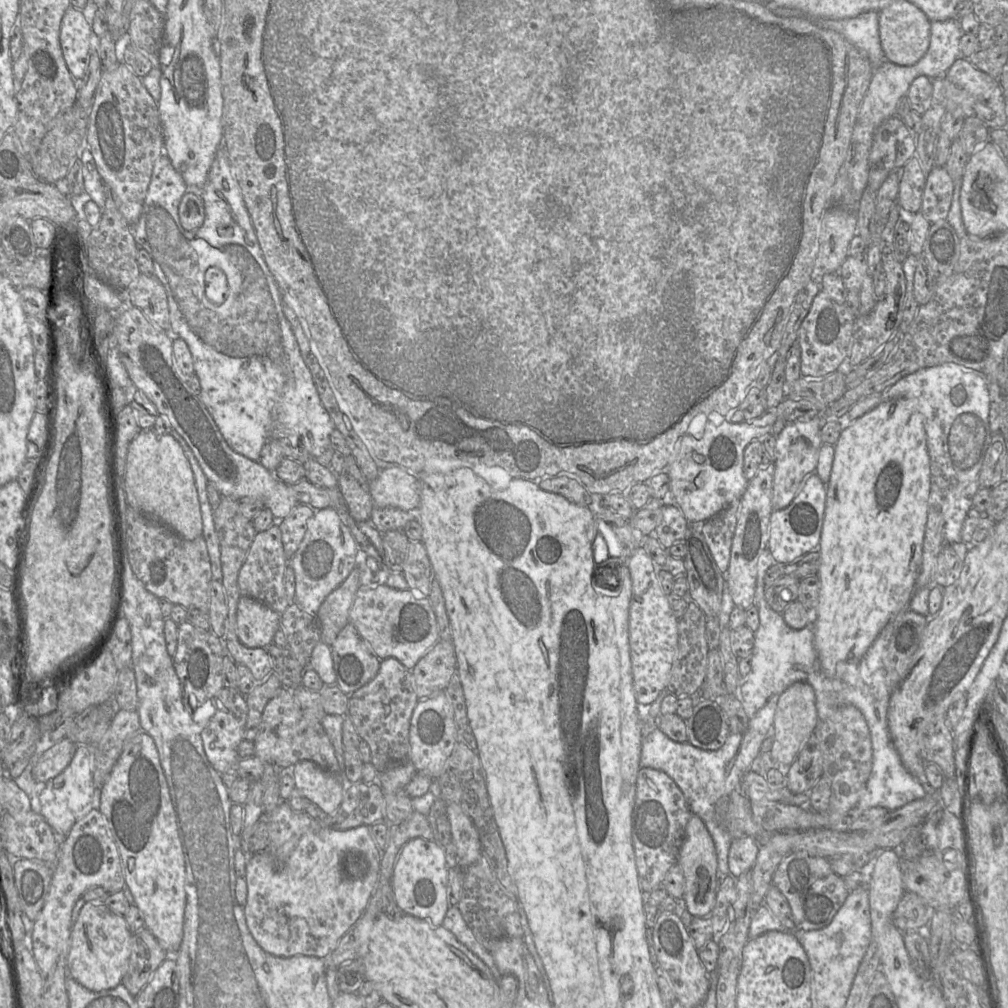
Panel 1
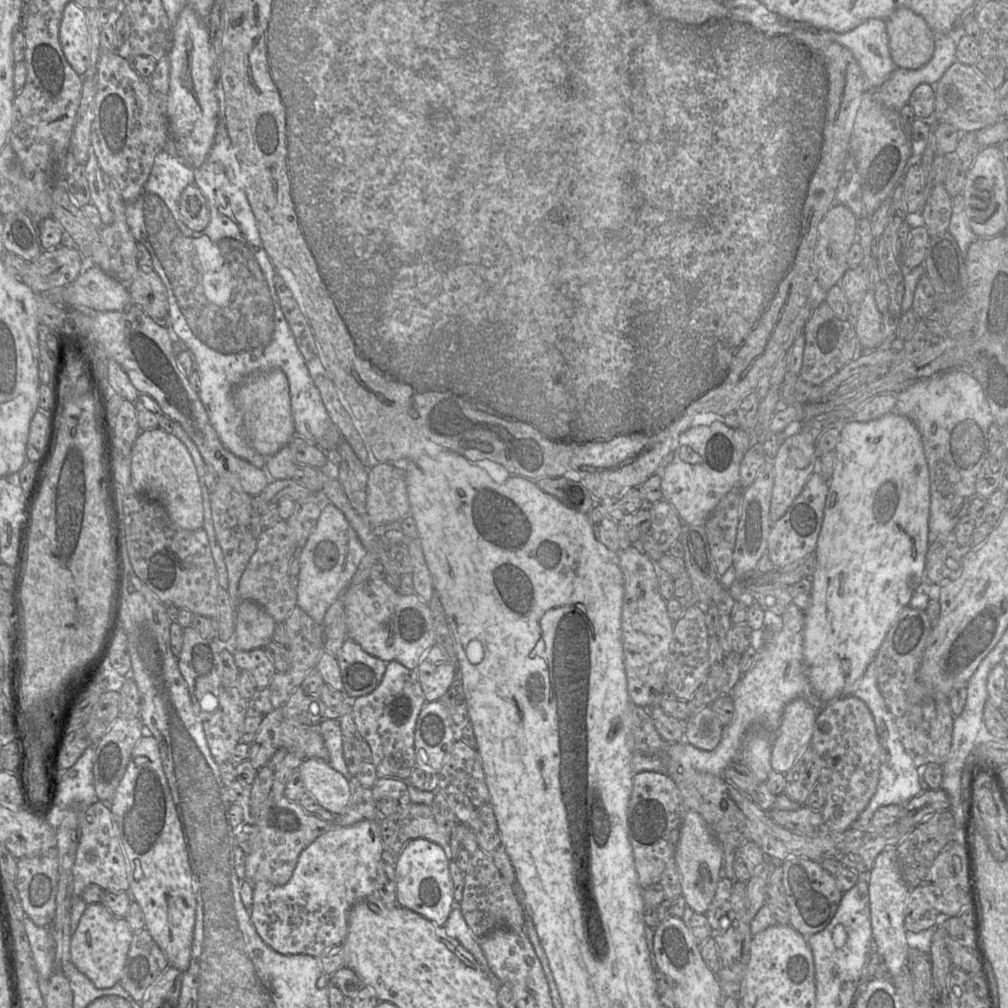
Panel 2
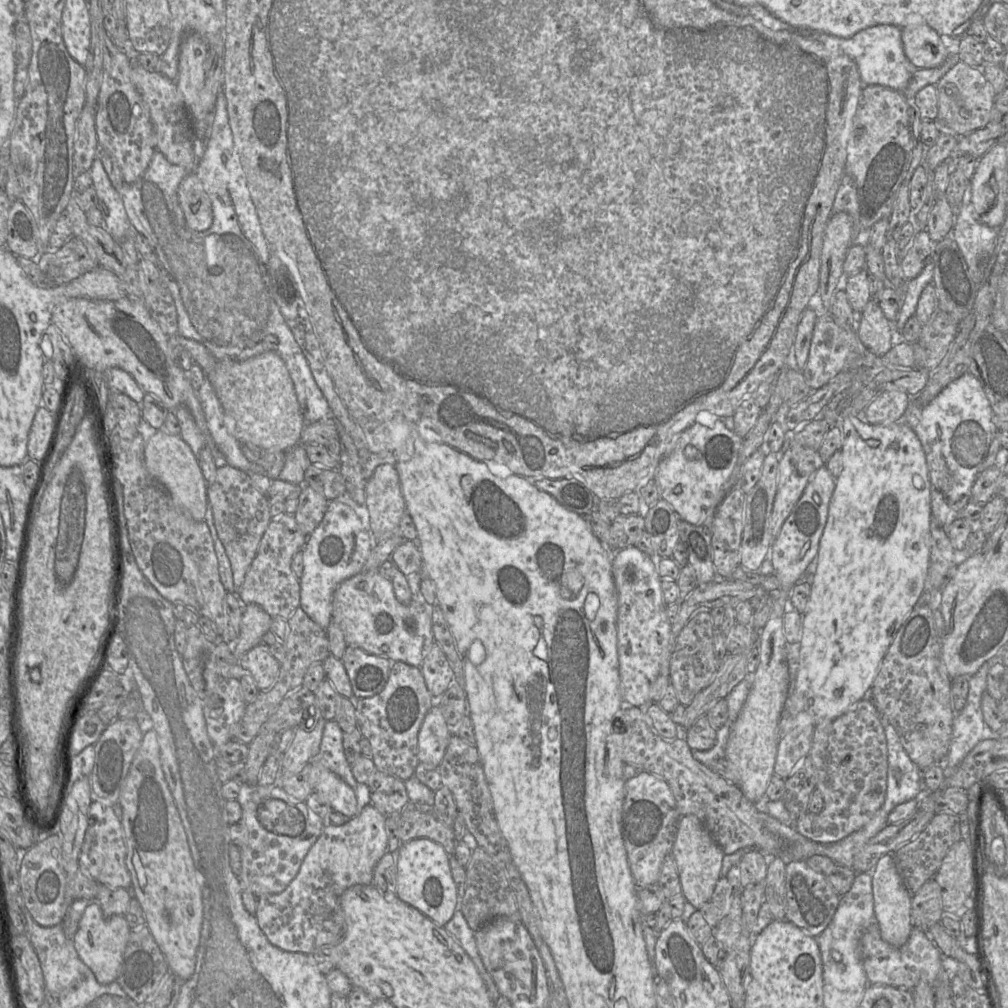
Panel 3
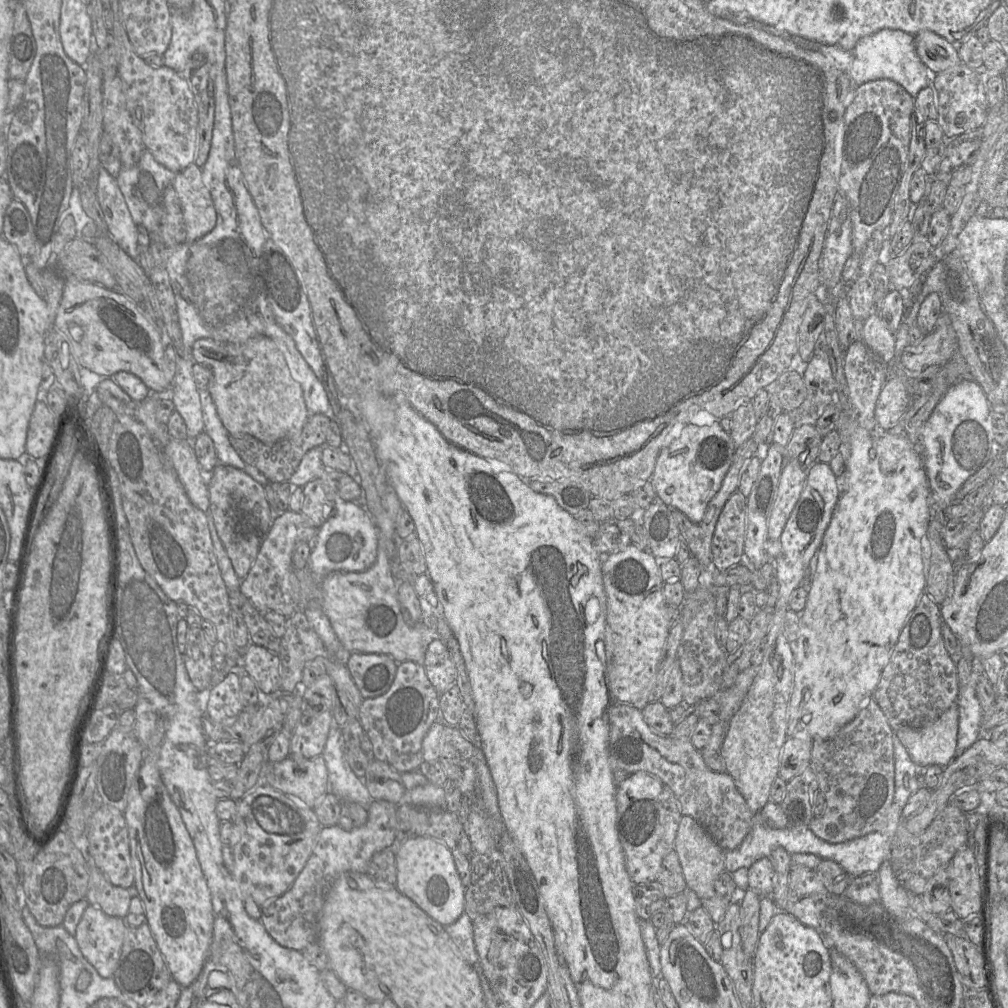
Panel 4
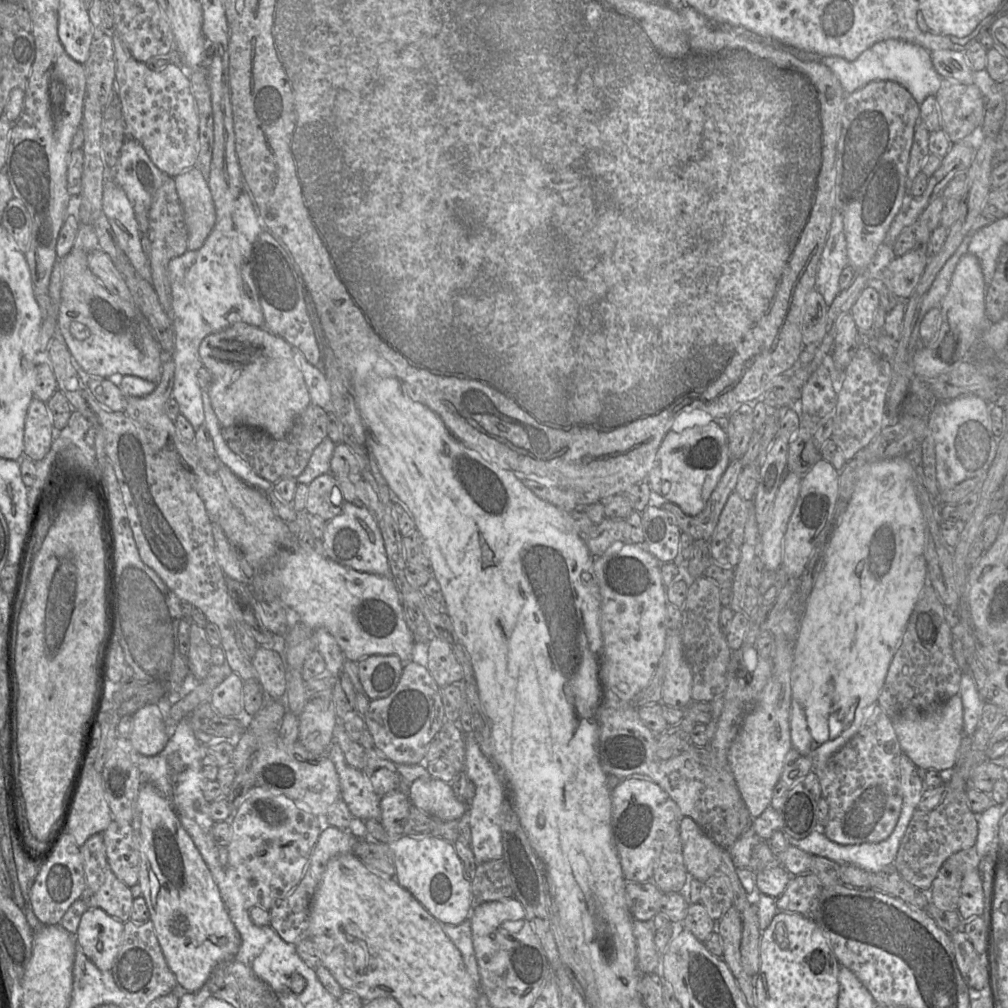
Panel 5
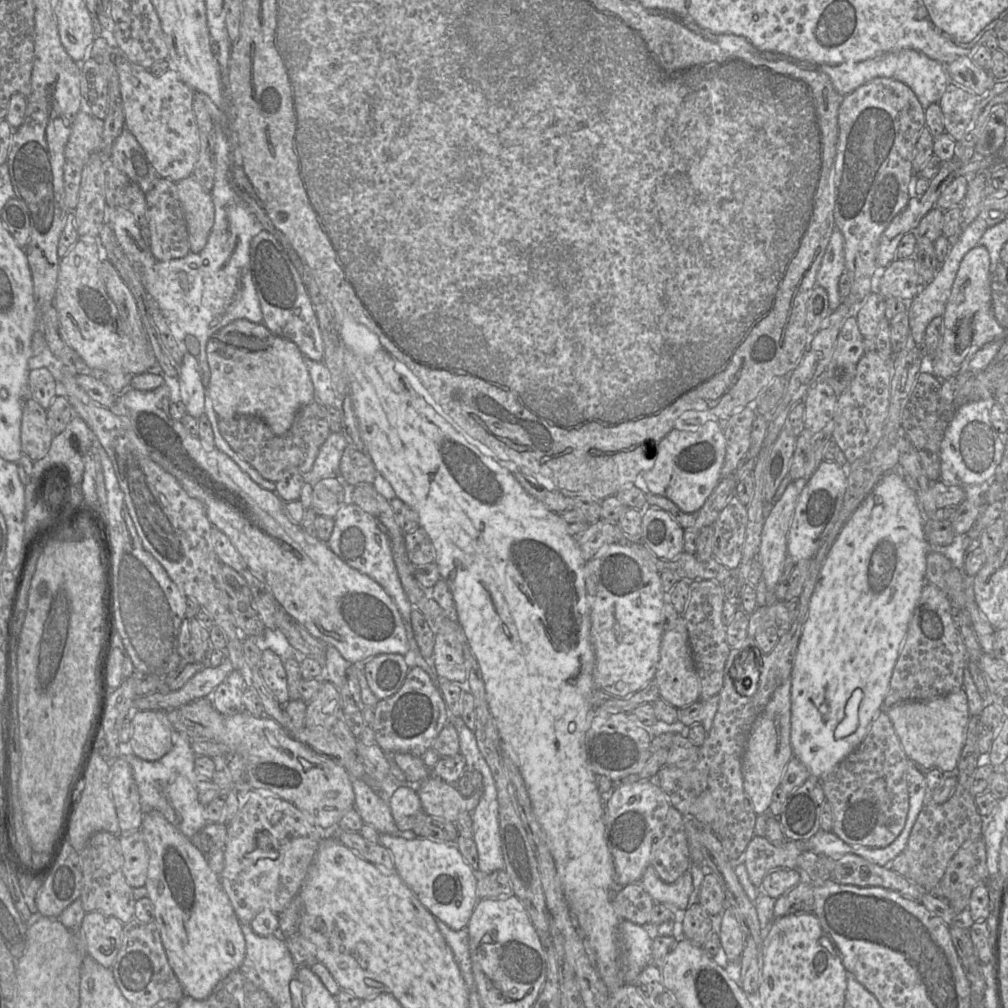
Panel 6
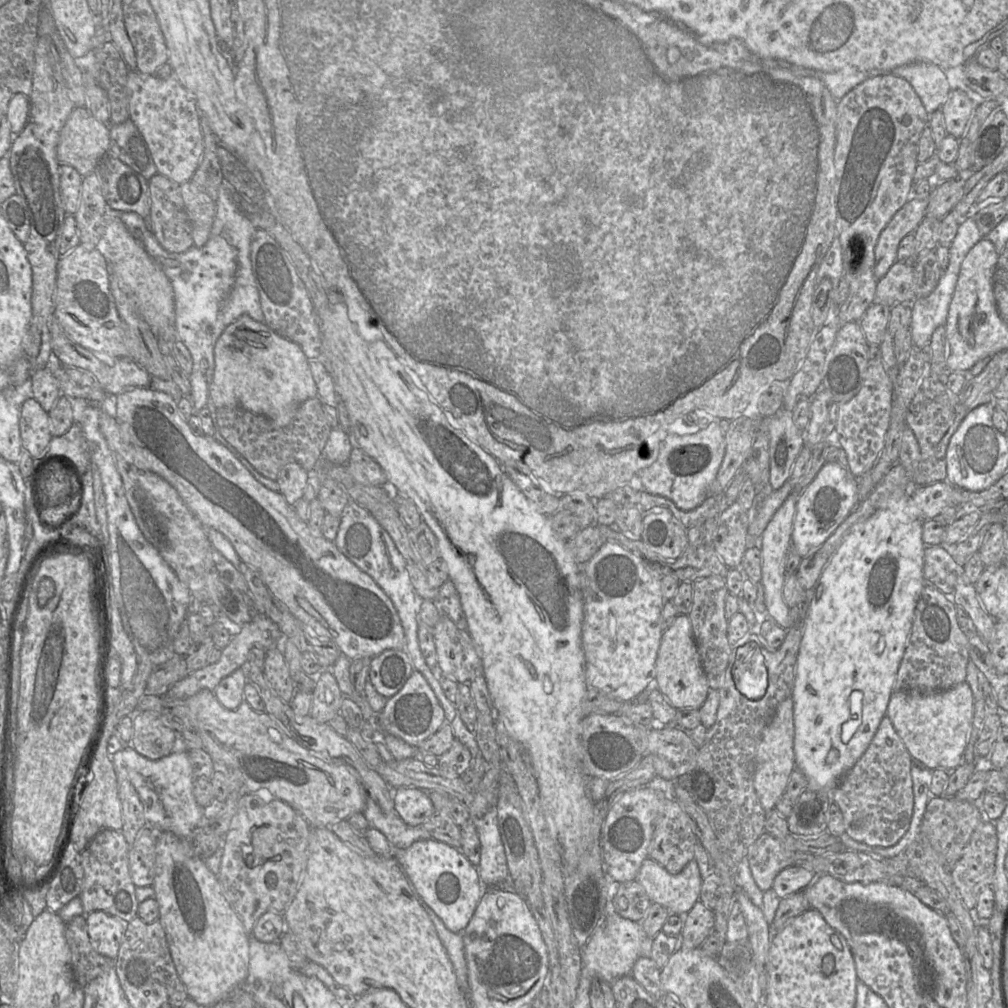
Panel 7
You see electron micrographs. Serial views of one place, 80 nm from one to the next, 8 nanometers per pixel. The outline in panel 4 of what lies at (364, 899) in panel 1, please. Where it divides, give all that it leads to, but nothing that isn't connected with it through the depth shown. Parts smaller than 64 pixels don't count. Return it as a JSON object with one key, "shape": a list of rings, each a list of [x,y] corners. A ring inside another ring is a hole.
{"shape":[[[373,800],[367,807],[368,818],[364,825],[355,826],[351,830],[345,830],[339,825],[322,827],[311,855],[292,886],[283,895],[261,906],[260,921],[277,944],[286,949],[301,952],[309,944],[318,941],[322,909],[333,882],[346,872],[366,873],[372,856],[393,844],[396,836],[396,811],[397,805],[392,802]]]}

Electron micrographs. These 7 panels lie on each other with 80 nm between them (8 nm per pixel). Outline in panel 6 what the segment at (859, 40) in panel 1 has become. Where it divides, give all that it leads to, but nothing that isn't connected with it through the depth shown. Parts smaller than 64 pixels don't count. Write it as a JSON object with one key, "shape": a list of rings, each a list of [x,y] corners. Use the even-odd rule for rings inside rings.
{"shape":[[[912,48],[886,53],[857,63],[820,65],[818,70],[828,75],[834,88],[842,97],[875,78],[890,78],[900,81],[914,92],[924,110],[932,103],[939,103],[949,84],[949,76],[944,63]]]}

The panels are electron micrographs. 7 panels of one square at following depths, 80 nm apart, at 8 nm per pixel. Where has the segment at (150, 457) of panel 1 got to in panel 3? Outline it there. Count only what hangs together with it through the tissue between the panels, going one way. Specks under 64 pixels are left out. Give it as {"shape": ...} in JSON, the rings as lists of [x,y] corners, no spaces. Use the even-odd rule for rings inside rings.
{"shape":[[[157,429],[145,442],[143,456],[147,471],[167,489],[174,504],[185,510],[194,520],[203,521],[208,503],[208,484],[197,457],[180,435]]]}

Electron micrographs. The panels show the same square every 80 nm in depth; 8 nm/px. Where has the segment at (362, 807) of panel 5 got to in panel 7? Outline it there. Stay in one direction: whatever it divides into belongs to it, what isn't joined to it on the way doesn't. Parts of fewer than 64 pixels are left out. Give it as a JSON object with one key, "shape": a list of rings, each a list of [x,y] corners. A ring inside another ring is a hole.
{"shape":[[[368,795],[362,813],[369,826],[381,831],[394,849],[407,848],[415,841],[432,838],[422,825],[407,825],[396,811],[383,812],[379,805]]]}

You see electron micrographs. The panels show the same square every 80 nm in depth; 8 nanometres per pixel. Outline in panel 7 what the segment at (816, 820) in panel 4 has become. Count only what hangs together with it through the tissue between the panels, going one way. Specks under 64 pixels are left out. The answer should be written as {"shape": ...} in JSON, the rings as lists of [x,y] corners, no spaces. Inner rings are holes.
{"shape":[[[884,716],[878,729],[872,738],[868,748],[863,753],[863,755],[859,758],[859,760],[855,763],[855,765],[847,770],[837,781],[834,789],[830,793],[831,802],[836,803],[843,815],[843,821],[845,826],[845,833],[851,837],[853,840],[867,844],[869,846],[880,846],[880,847],[889,847],[894,845],[908,830],[912,813],[913,813],[913,788],[912,788],[912,778],[911,778],[911,755],[907,751],[905,745],[903,744],[902,740],[900,739],[899,735],[897,734],[894,726],[889,719],[888,716]]]}

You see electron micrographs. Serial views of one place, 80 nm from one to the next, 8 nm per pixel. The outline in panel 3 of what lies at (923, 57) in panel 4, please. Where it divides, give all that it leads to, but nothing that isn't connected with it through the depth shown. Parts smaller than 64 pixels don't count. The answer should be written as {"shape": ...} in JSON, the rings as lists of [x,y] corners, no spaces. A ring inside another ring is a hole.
{"shape":[[[926,24],[901,28],[901,40],[907,59],[916,69],[936,68],[949,53],[958,55],[958,41],[947,41]]]}

